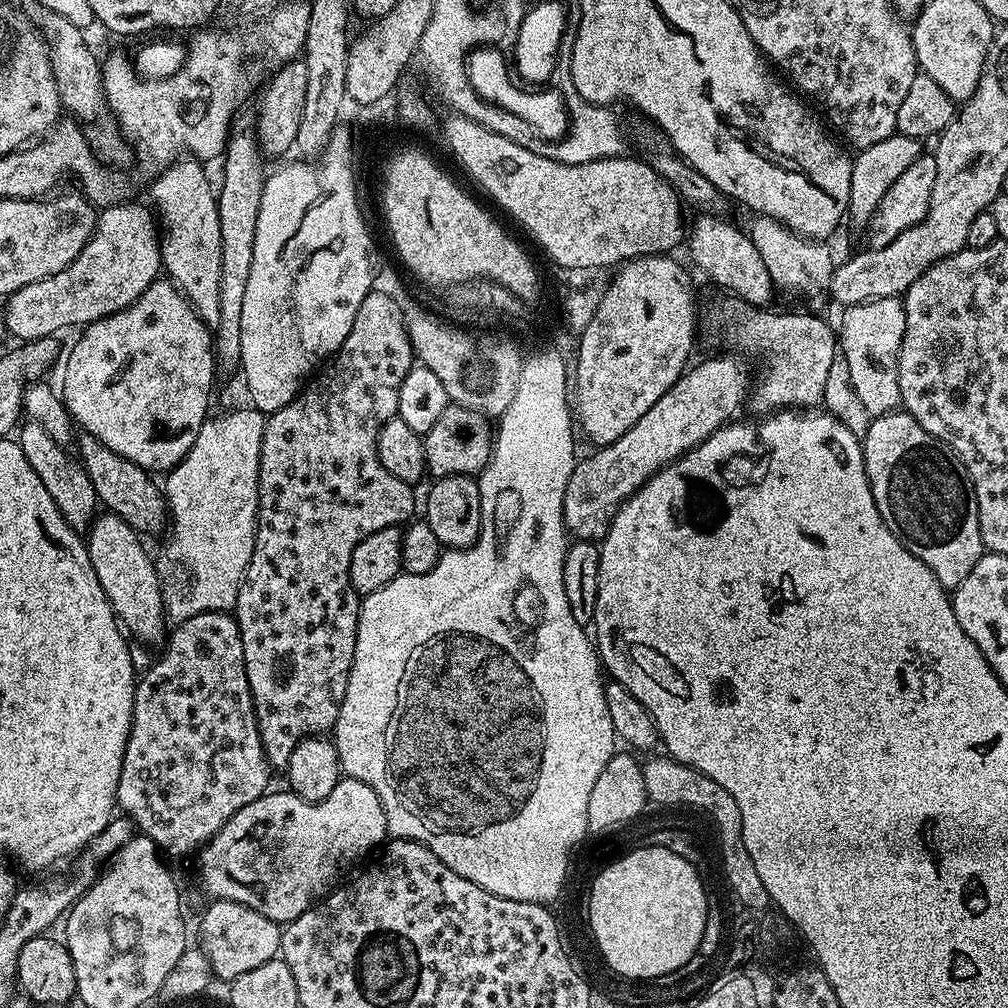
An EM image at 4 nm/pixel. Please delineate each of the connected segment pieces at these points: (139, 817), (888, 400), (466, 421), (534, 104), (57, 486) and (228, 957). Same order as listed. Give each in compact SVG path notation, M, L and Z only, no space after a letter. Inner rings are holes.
M228 612L194 614L194 618L186 618L186 622L177 624L171 629L163 648L164 653L155 657L152 667L139 677L136 686L134 706L130 709L128 741L120 757L120 777L118 786L114 790L114 800L119 811L127 816L143 835L154 841L157 848L163 850L167 855L169 852L172 856L188 856L191 852L192 855L199 853L208 841L213 840L223 830L224 824L231 820L233 814L242 810L242 806L254 804L259 796L263 796L269 791L270 765L258 730L258 718L250 682L246 682L246 662L242 658L242 634L235 615Z
M901 297L878 298L868 300L864 304L850 304L843 309L844 317L838 324L838 348L850 366L850 377L855 393L866 406L871 417L881 416L887 412L895 412L901 407L898 390L898 354L902 346L902 338L906 334L906 310Z
M449 403L446 410L438 417L438 422L430 426L430 430L423 433L424 466L433 477L442 476L470 476L475 477L484 471L488 460L492 456L494 443L494 428L489 417Z
M481 46L469 53L466 61L468 65L468 81L471 88L488 104L508 110L512 114L529 122L545 140L558 142L567 133L570 127L568 107L559 91L530 92L516 86L512 80L513 75L503 54L494 46Z
M28 422L19 429L19 432L18 443L24 460L30 462L34 474L38 474L40 484L46 486L48 499L54 502L64 522L69 524L73 532L87 533L98 515L98 501L94 486L90 482L90 474L86 474L84 465L75 455L72 457L68 453L69 449L65 445L59 444L50 434L46 434L42 426Z
M213 899L212 905L200 920L199 947L212 967L213 977L218 981L231 982L238 974L262 966L262 962L277 959L280 950L281 925L275 924L270 916L263 916L256 908L240 903L239 900Z

